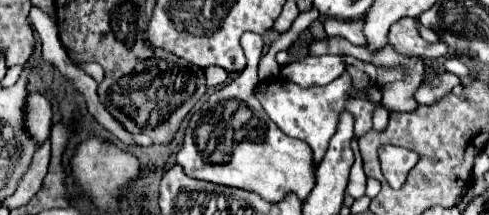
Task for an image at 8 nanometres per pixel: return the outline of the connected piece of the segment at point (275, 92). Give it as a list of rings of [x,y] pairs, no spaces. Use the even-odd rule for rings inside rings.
[[[344,72],[340,78],[336,78],[328,86],[310,86],[310,88],[300,88],[294,82],[288,82],[284,78],[276,78],[272,82],[258,84],[256,86],[256,98],[262,102],[270,120],[280,130],[284,130],[284,134],[310,144],[310,148],[314,150],[314,160],[320,162],[324,158],[324,152],[328,148],[330,138],[336,132],[338,116],[342,110],[350,110],[354,114],[355,137],[363,136],[372,128],[372,112],[376,108],[376,102],[352,98],[348,94],[350,88],[354,88],[354,86],[352,86],[352,78],[348,76],[348,72]]]

